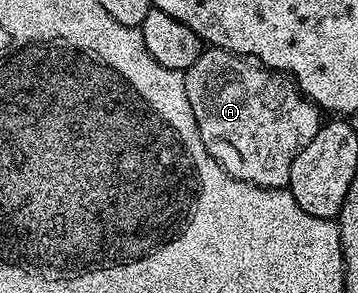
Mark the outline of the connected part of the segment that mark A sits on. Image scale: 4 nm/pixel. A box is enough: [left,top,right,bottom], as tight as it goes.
[184,48,323,187]

